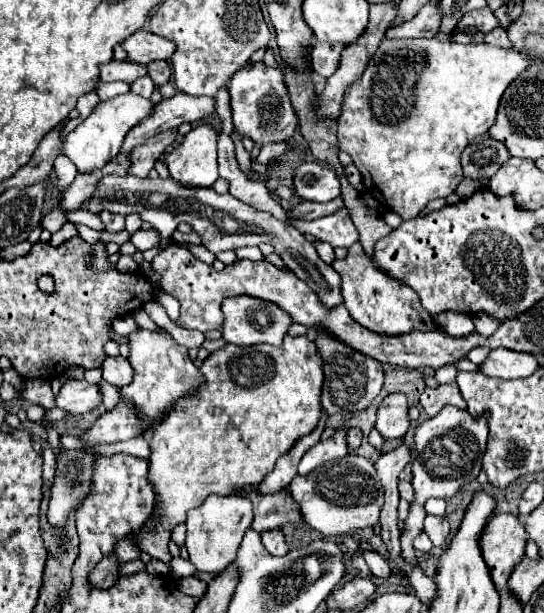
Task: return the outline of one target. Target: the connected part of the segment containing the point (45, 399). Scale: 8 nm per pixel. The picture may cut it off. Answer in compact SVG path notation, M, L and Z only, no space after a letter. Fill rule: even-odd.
M33 377L33 379L25 381L25 389L23 389L23 403L25 405L37 403L37 405L43 405L45 409L51 409L53 399L55 399L55 395L53 395L51 383L47 379Z

